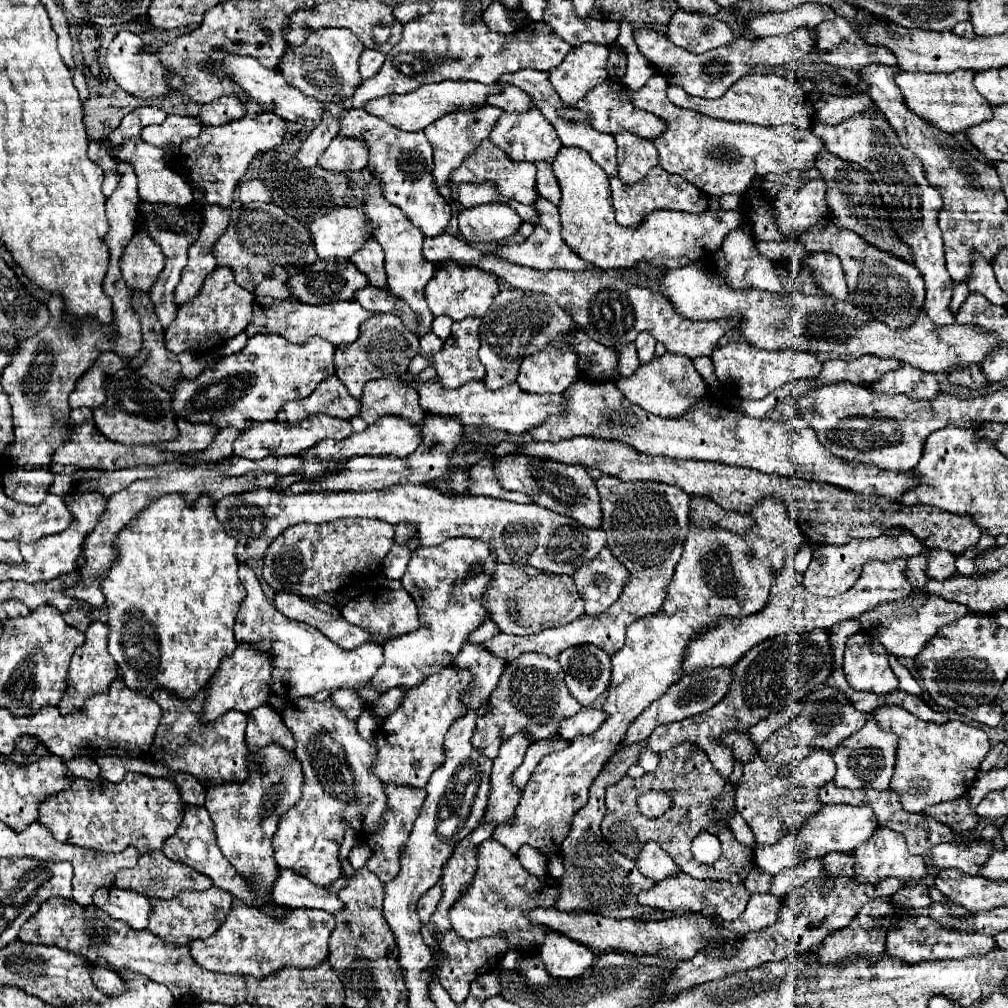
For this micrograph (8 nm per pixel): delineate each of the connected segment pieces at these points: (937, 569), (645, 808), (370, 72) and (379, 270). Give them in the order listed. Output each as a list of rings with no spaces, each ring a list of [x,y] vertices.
[[[932,550],[926,574],[944,580],[944,576],[952,576],[952,572],[956,572],[952,552],[948,552],[948,550]]]
[[[648,792],[644,796],[640,796],[638,800],[638,808],[644,816],[648,818],[656,818],[660,814],[664,814],[670,808],[670,798],[662,792]]]
[[[366,48],[360,56],[360,74],[362,74],[362,78],[372,78],[380,70],[382,64],[384,64],[384,54]]]
[[[368,238],[366,244],[350,256],[350,262],[352,262],[360,272],[368,274],[372,286],[378,286],[378,288],[384,288],[384,286],[386,286],[384,252],[382,252],[380,244],[376,244],[376,240]]]

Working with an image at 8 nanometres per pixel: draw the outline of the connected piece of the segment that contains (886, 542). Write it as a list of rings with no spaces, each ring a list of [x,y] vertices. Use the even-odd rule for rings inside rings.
[[[897,532],[896,536],[883,534],[878,538],[870,538],[870,540],[852,540],[844,546],[816,546],[812,562],[810,562],[808,570],[804,572],[804,588],[818,596],[842,594],[848,588],[852,588],[852,584],[860,576],[860,566],[864,564],[864,560],[888,562],[888,560],[894,560],[900,556],[910,558],[910,556],[920,554],[922,548],[924,548],[924,544],[920,544],[920,540],[916,536],[912,536],[910,532]]]

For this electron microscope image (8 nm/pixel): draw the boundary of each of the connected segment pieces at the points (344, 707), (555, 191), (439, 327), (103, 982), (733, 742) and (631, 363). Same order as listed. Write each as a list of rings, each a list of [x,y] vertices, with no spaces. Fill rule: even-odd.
[[[334,692],[330,694],[330,700],[336,704],[336,708],[340,708],[348,718],[358,718],[360,712],[364,710],[364,702],[360,700],[360,696],[356,696],[354,692]]]
[[[538,164],[538,182],[536,182],[536,188],[538,188],[538,194],[546,200],[550,200],[552,204],[560,204],[560,198],[562,198],[562,192],[560,192],[560,186],[558,186],[558,180],[552,172],[552,164]]]
[[[440,316],[440,318],[434,318],[434,322],[432,322],[432,332],[434,332],[438,338],[446,340],[446,338],[448,338],[448,332],[450,332],[450,326],[452,326],[452,318]]]
[[[92,968],[90,976],[96,990],[100,990],[104,996],[120,996],[126,990],[124,980],[114,972],[104,972],[104,968]]]
[[[726,734],[722,736],[722,742],[726,746],[732,746],[734,758],[740,760],[742,764],[748,762],[756,754],[756,746],[748,740],[748,734]]]
[[[624,344],[620,348],[616,348],[618,352],[618,366],[616,366],[616,374],[618,376],[632,376],[636,372],[636,368],[640,366],[640,358],[638,358],[638,350],[636,344]]]

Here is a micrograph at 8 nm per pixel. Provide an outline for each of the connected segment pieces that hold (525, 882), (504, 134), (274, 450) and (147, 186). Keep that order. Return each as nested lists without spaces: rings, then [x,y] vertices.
[[[488,838],[476,848],[476,872],[470,886],[460,894],[460,898],[450,908],[452,928],[464,940],[476,940],[484,936],[504,936],[512,944],[512,950],[532,950],[536,952],[544,940],[548,928],[532,924],[524,912],[534,906],[554,906],[558,896],[558,880],[536,878],[528,874],[516,856],[512,856],[496,840]]]
[[[528,108],[528,110],[522,110],[522,112],[502,112],[502,116],[496,120],[496,124],[490,132],[490,140],[500,150],[504,150],[514,162],[522,162],[522,160],[554,162],[558,150],[562,148],[554,126],[536,108]]]
[[[312,414],[304,418],[302,422],[278,422],[278,420],[266,420],[266,422],[248,422],[244,430],[234,440],[234,454],[250,460],[260,460],[266,456],[292,456],[296,452],[304,452],[312,446],[316,446],[320,440],[334,438],[334,440],[344,440],[352,434],[352,424],[350,420],[326,416],[326,414]]]
[[[140,106],[136,110],[132,110],[128,116],[122,118],[120,126],[116,130],[112,130],[112,134],[108,136],[114,144],[120,144],[122,148],[118,152],[114,152],[120,160],[124,162],[130,162],[136,170],[136,176],[138,176],[138,194],[144,202],[162,202],[162,204],[190,204],[192,202],[192,192],[190,192],[190,186],[186,184],[186,180],[170,170],[164,160],[162,160],[162,150],[152,146],[152,144],[146,144],[140,140],[140,130],[148,124],[162,124],[166,118],[166,112],[158,106]]]

